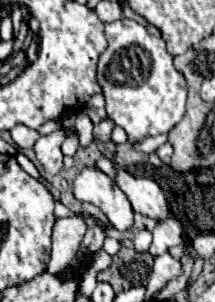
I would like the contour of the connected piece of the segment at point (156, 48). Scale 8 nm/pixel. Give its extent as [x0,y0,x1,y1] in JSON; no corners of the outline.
[96,18,188,144]

